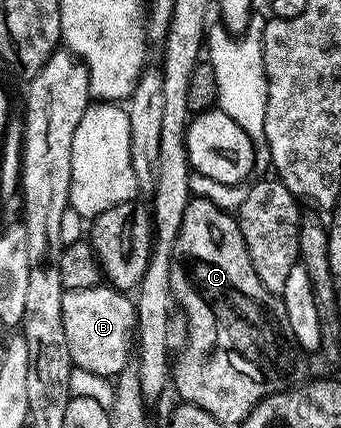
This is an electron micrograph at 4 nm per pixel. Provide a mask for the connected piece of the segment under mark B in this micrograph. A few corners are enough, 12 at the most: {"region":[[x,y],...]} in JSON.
{"region":[[110,286],[64,291],[74,367],[115,378],[137,313]]}

